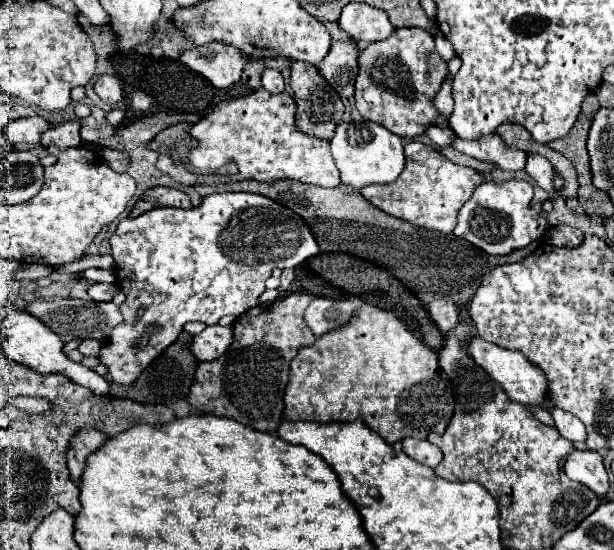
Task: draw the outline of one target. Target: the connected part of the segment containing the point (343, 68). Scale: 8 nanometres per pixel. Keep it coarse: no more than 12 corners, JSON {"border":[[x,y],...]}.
{"border":[[332,41],[320,75],[340,97],[354,95],[356,41]]}

